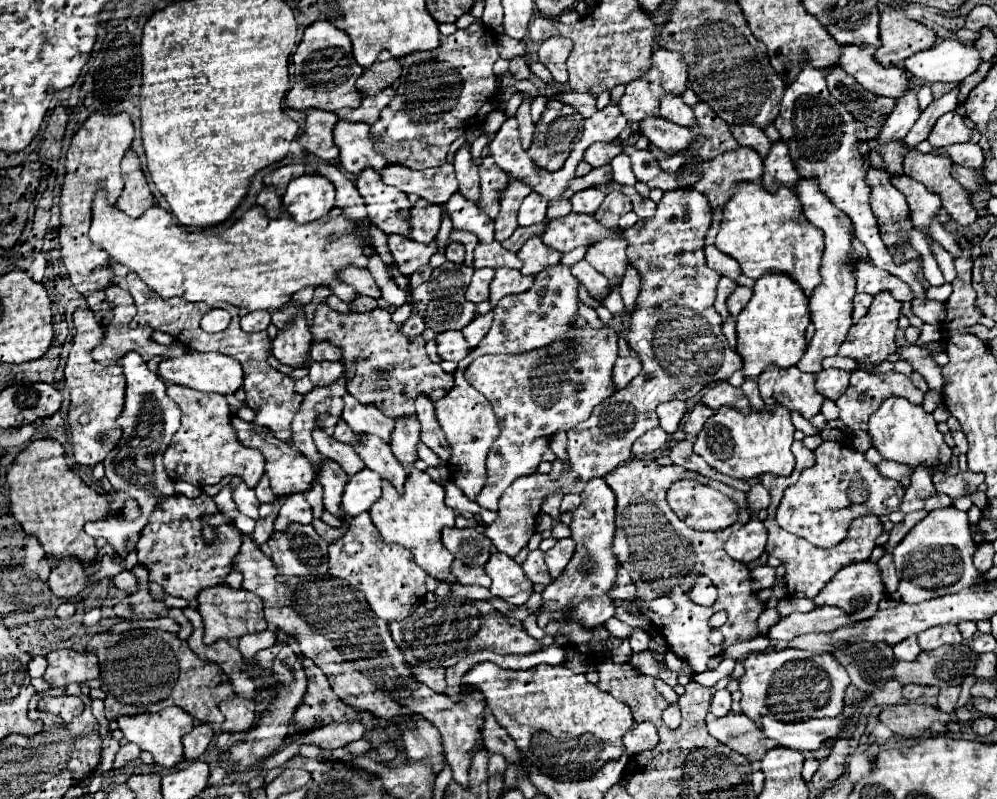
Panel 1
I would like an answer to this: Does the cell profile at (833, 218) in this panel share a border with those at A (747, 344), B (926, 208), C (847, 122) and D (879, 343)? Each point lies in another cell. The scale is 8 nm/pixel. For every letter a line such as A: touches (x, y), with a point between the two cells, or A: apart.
A: touches (809, 309)
B: apart
C: touches (832, 201)
D: touches (844, 338)

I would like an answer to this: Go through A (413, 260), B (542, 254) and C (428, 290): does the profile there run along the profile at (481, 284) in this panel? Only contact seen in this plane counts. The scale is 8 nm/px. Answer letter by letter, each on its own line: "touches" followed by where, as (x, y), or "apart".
A: apart
B: apart
C: touches (467, 288)

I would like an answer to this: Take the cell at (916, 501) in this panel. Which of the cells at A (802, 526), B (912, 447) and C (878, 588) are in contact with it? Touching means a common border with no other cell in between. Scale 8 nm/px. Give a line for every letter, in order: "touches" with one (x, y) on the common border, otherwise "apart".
A: touches (901, 498)
B: touches (924, 464)
C: apart

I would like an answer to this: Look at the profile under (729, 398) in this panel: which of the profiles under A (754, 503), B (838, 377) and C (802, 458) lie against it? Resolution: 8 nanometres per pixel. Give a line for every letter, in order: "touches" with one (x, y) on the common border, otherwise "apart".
A: apart
B: apart
C: apart

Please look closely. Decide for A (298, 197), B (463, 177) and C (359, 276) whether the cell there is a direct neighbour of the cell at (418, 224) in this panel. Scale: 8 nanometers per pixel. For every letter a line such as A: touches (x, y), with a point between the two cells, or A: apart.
A: apart
B: apart
C: apart

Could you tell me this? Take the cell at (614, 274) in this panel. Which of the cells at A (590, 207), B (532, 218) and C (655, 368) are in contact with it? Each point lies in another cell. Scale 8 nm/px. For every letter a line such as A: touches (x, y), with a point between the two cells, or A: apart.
A: apart
B: apart
C: touches (614, 238)

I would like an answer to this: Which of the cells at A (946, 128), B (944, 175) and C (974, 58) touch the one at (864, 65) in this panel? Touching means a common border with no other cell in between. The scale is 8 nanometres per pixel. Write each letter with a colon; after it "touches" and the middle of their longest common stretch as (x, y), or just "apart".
A: apart
B: apart
C: touches (904, 69)

